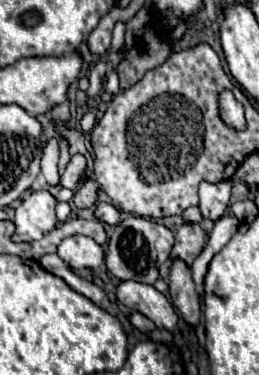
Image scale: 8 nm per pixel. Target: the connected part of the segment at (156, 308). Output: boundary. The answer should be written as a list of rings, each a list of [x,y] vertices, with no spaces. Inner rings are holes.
[[[123,281],[117,287],[117,299],[131,311],[139,311],[141,315],[149,317],[159,329],[173,331],[179,323],[173,305],[167,301],[163,293],[159,293],[151,285],[137,281]]]

